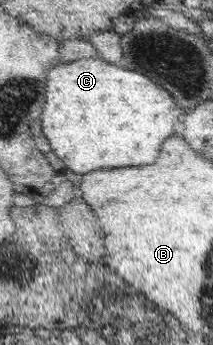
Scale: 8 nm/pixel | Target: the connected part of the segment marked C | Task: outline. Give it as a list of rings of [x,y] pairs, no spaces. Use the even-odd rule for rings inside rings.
[[[82,58],[74,63],[56,65],[48,71],[46,81],[46,105],[40,115],[42,133],[50,141],[52,151],[64,161],[65,168],[74,173],[90,173],[106,167],[134,167],[148,165],[158,159],[160,145],[168,135],[180,131],[174,125],[180,115],[186,113],[172,101],[168,91],[152,83],[148,77],[128,69],[120,69],[102,58]]]

